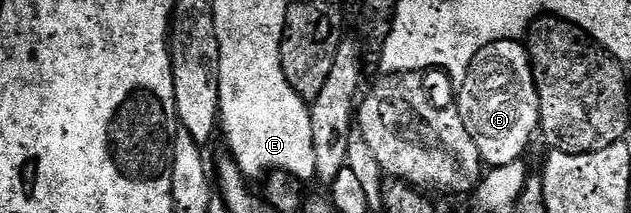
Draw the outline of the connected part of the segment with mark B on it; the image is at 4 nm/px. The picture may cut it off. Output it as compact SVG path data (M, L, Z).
M517 40L487 44L471 60L465 78L460 79L461 91L455 108L479 148L479 156L486 167L506 166L522 161L525 149L541 125L539 92L529 63L529 51Z

